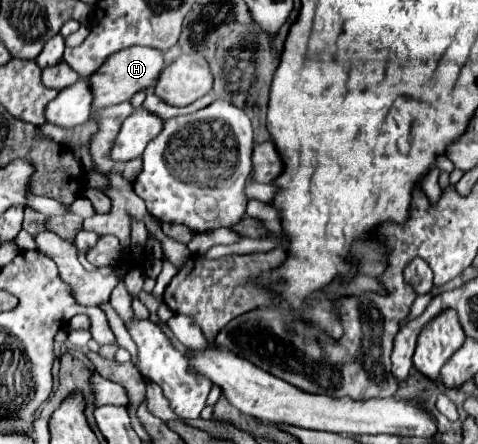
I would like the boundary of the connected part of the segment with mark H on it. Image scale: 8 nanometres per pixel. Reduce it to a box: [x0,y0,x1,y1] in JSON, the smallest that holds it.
[86,46,164,108]

